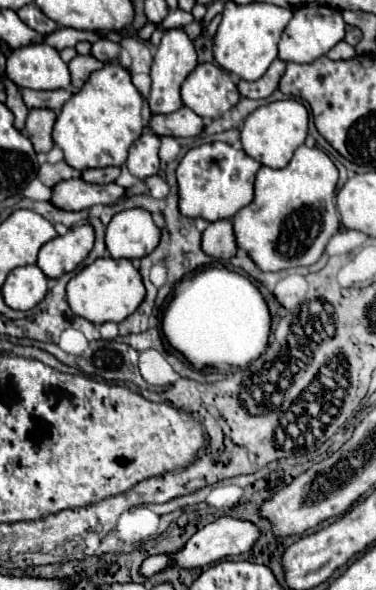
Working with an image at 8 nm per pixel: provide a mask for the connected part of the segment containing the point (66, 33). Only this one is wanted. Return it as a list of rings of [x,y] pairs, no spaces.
[[[58,27],[54,33],[50,33],[44,41],[54,47],[56,51],[62,51],[64,47],[74,47],[78,41],[90,41],[94,43],[96,39],[100,39],[94,33],[88,31],[78,31],[78,29],[68,29],[68,27]]]

